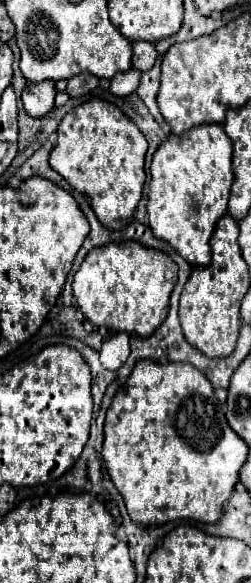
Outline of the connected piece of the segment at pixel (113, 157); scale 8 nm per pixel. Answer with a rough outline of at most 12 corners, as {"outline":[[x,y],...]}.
{"outline":[[102,99],[58,127],[50,167],[124,229],[148,141]]}

